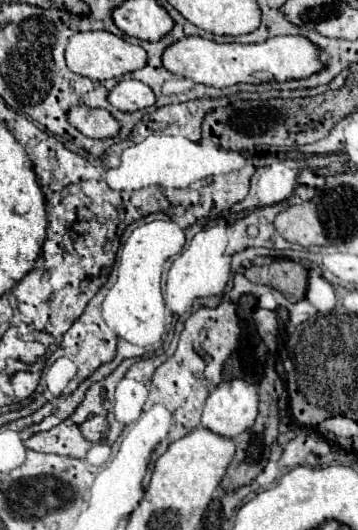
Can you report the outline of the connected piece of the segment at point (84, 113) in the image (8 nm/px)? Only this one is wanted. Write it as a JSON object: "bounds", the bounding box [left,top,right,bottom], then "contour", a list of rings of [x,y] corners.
{"bounds":[67,105,119,139],"contour":[[[77,105],[67,111],[67,121],[87,137],[105,139],[119,133],[117,119],[105,109],[93,109],[87,105]]]}

